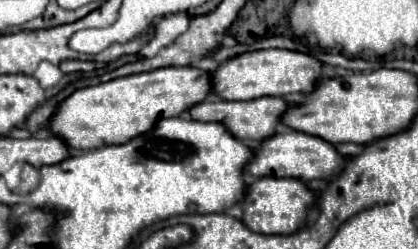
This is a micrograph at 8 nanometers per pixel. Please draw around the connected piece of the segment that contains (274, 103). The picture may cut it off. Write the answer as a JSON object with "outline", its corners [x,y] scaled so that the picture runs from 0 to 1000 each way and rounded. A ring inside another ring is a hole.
{"outline":[[[502,378],[481,414],[452,430],[447,462],[467,486],[505,486],[505,494],[533,494],[543,526],[591,574],[615,574],[624,558],[639,558],[653,542],[658,510],[667,502],[667,462],[682,446],[687,414],[663,390],[620,390],[598,406],[543,406],[517,382]]]}

